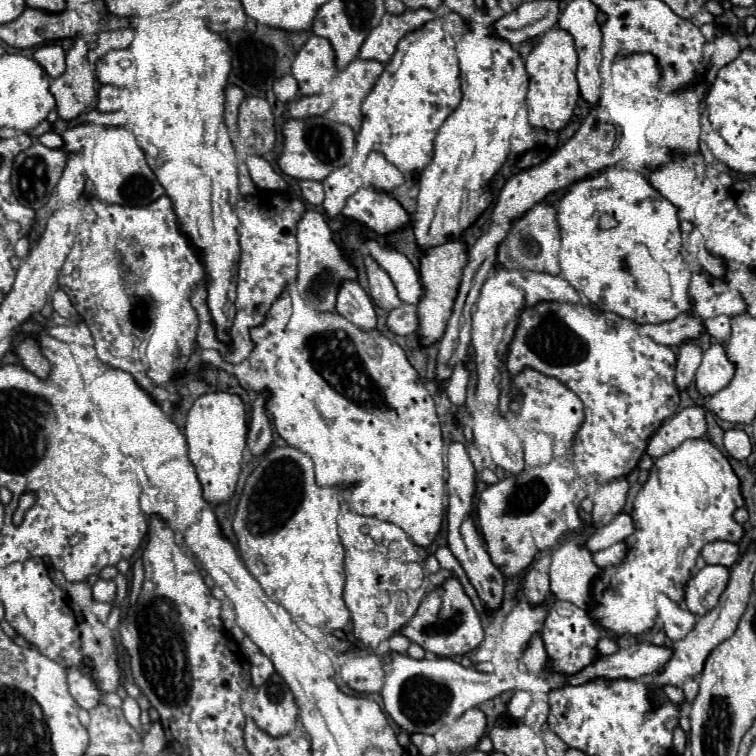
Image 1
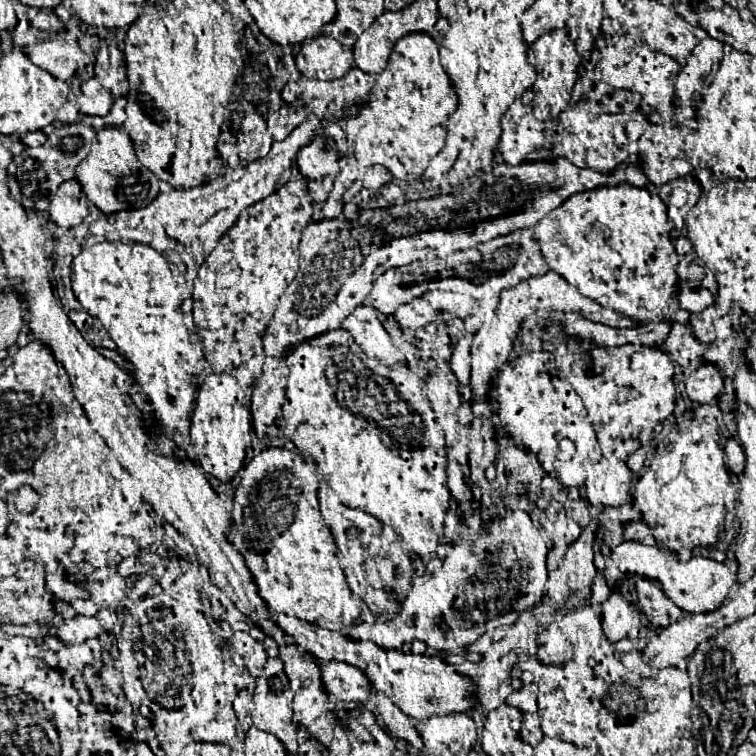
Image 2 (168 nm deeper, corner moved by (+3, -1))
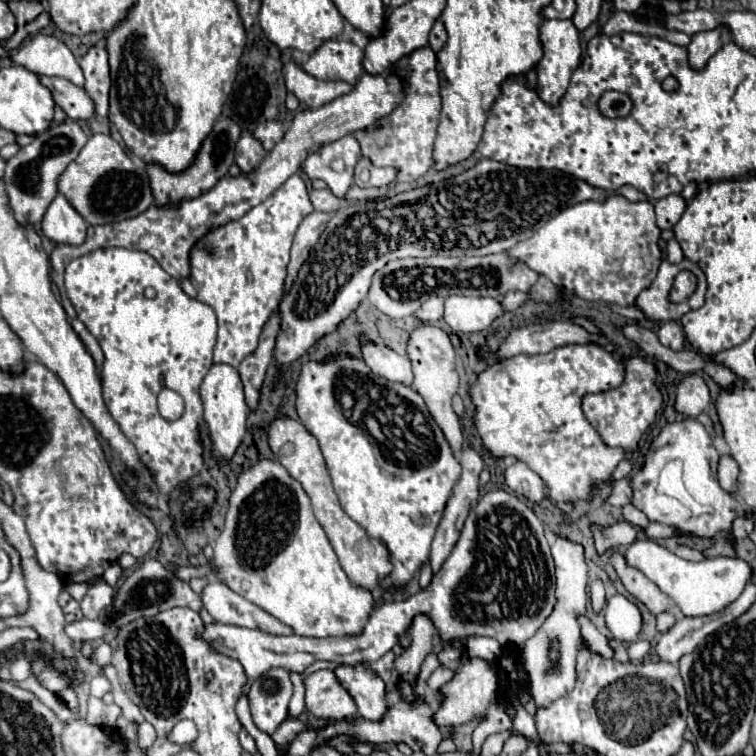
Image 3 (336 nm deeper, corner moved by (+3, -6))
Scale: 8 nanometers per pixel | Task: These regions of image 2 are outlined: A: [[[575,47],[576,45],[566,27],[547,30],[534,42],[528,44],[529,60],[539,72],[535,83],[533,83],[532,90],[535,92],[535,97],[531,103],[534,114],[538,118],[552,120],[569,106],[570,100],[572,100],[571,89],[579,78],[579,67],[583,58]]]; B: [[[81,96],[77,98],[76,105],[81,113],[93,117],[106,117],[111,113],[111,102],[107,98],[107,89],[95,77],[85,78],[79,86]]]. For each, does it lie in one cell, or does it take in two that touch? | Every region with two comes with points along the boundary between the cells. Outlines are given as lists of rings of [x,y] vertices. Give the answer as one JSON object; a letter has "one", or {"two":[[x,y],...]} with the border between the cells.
{"A":"one","B":"one"}

